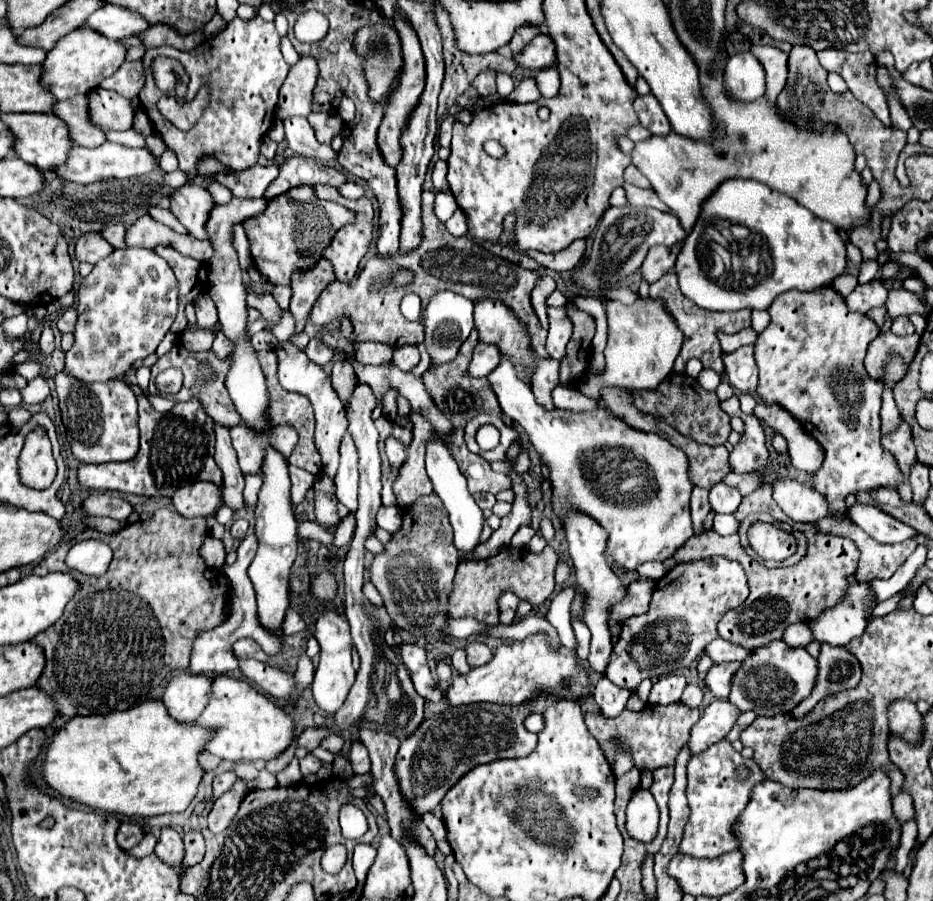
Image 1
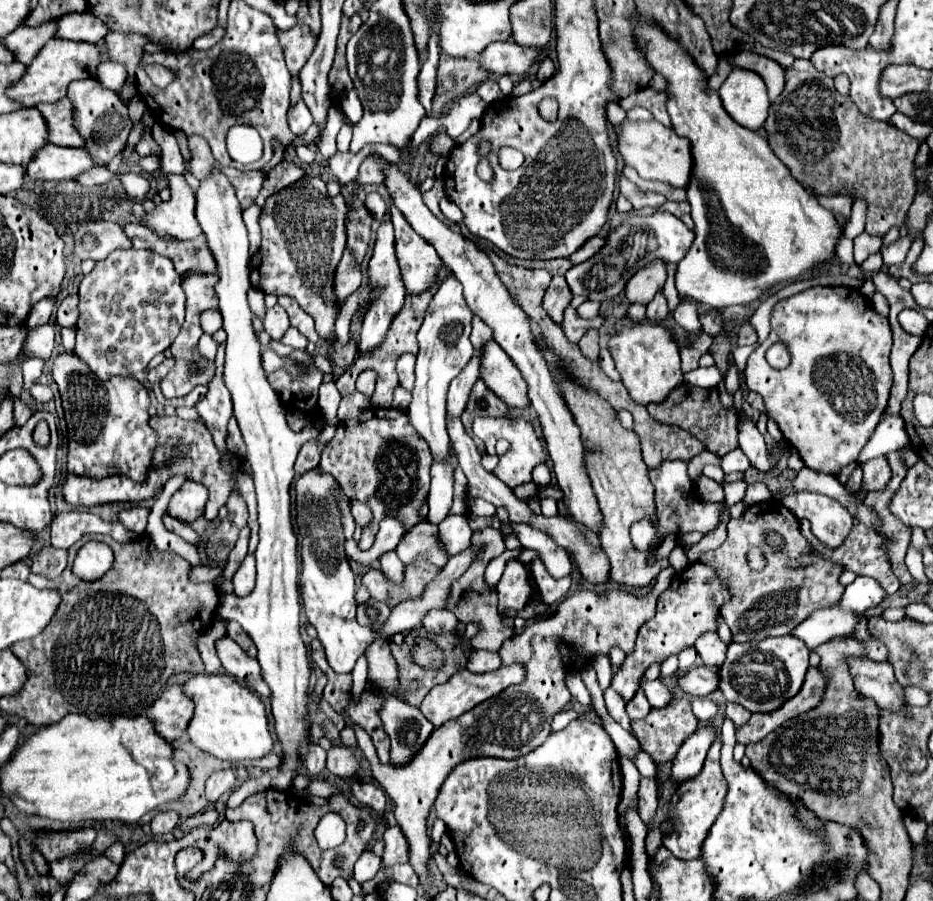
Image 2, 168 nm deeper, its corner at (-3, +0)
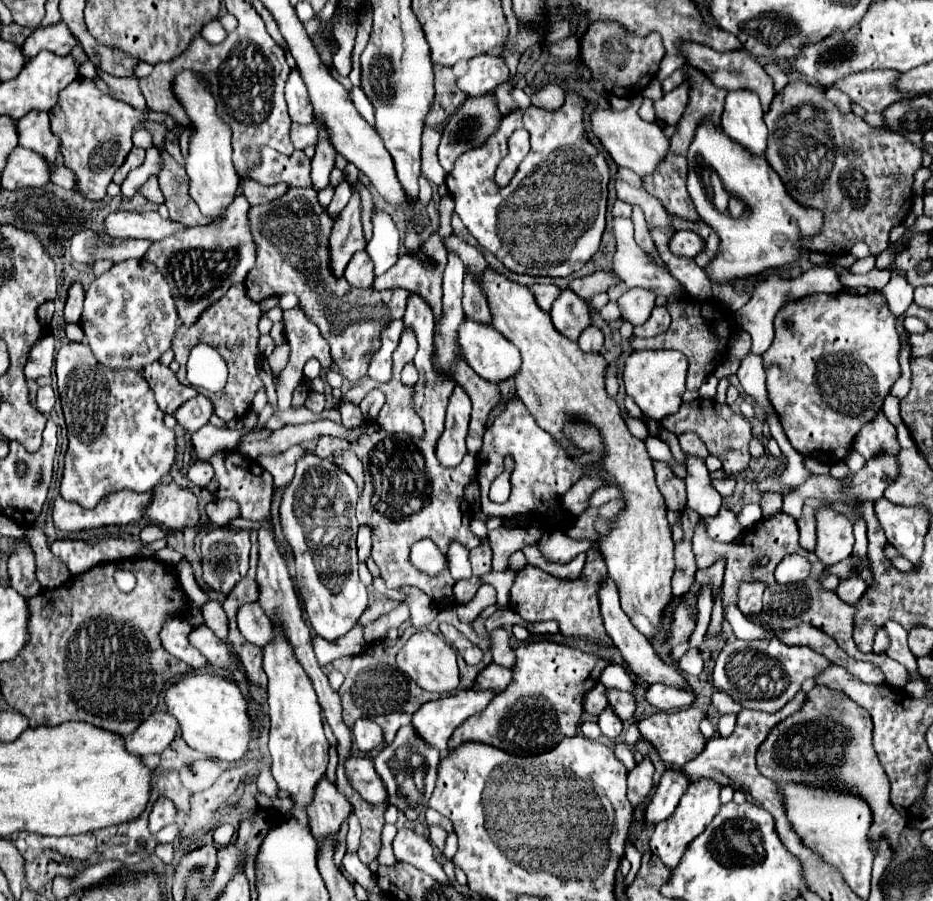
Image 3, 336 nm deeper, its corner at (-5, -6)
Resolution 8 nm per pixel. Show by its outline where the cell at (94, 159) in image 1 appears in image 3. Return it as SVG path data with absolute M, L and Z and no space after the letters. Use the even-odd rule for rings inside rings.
M15 147L9 155L7 167L1 171L3 189L25 189L25 187L45 187L51 183L51 163L41 159L35 151L25 147Z

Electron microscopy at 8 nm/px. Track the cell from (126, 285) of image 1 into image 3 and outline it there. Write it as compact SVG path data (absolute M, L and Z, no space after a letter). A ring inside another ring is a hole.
M127 259L113 265L89 285L79 325L85 333L85 343L103 367L141 373L149 363L171 349L177 331L177 307L169 283L165 283L165 277L153 263Z

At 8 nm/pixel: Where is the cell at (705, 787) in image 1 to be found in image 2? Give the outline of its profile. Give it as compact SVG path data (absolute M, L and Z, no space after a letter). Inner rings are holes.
M715 739L707 753L699 777L695 777L695 781L687 781L687 785L681 785L677 789L677 803L671 809L673 831L663 837L663 845L679 859L699 859L699 845L703 845L703 837L707 837L707 829L711 829L715 817L719 815L719 809L723 809L723 797L727 795L727 781L721 773L719 751L721 751L721 741Z

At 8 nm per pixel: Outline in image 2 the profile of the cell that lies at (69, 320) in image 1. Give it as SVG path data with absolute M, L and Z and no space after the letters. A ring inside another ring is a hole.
M67 295L59 309L57 309L57 323L61 327L75 327L77 323L77 303L79 303L79 297L77 295Z

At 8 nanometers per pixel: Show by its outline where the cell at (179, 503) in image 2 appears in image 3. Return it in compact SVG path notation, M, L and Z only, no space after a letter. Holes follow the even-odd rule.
M175 483L157 485L153 489L153 501L147 507L143 519L147 523L163 525L165 529L185 529L199 525L199 499L189 489Z

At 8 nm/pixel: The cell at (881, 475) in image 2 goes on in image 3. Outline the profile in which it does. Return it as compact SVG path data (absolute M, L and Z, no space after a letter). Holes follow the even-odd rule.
M879 413L877 419L861 429L861 435L855 437L853 449L859 451L867 461L873 459L873 455L881 455L881 451L901 451L897 443L897 431L883 413Z

